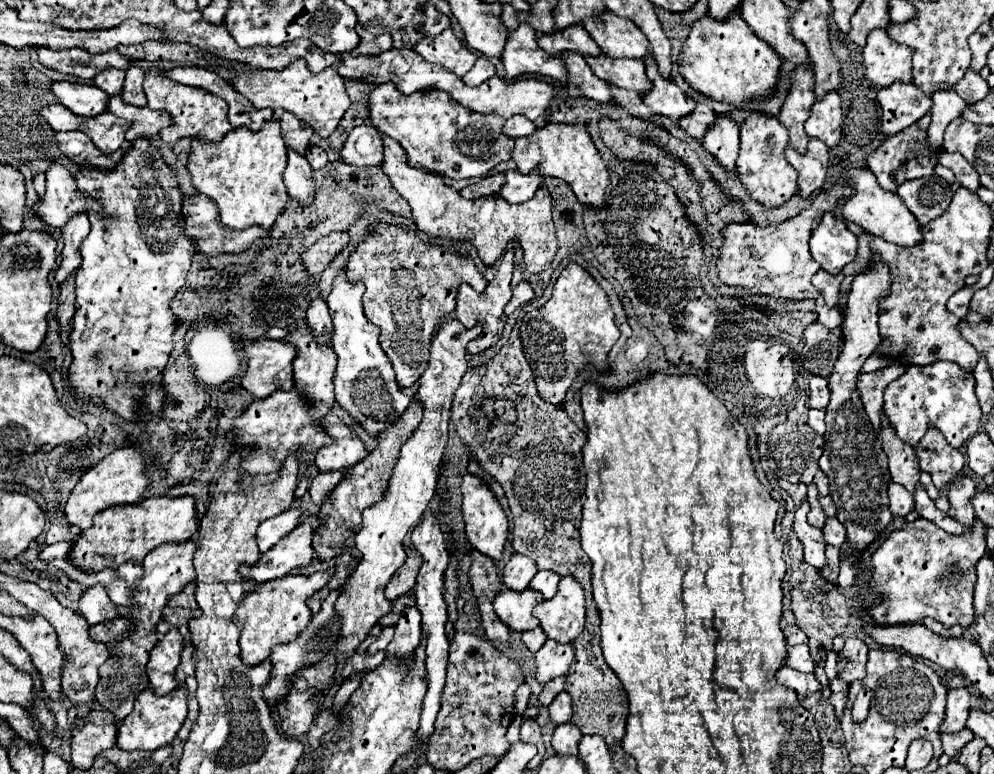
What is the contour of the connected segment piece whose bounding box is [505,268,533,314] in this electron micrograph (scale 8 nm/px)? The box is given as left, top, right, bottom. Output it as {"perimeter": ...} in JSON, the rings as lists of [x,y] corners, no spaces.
{"perimeter":[[[519,268],[513,270],[511,288],[513,288],[513,298],[511,298],[511,302],[505,306],[505,312],[507,312],[507,314],[511,314],[517,306],[527,304],[527,302],[533,298],[533,288],[531,288],[531,284],[525,280],[525,276],[523,276],[523,272],[521,272]]]}

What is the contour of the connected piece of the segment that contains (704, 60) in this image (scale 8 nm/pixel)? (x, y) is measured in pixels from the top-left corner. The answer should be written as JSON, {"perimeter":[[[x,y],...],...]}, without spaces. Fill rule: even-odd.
{"perimeter":[[[737,10],[731,12],[727,20],[711,20],[711,16],[695,20],[681,48],[677,64],[679,74],[689,82],[693,90],[735,106],[745,104],[751,98],[769,96],[775,90],[781,68],[779,56],[771,50],[771,46],[763,44],[755,32],[751,32]]]}

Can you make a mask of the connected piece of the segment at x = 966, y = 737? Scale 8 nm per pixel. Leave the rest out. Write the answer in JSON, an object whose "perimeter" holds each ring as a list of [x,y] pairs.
{"perimeter":[[[963,728],[961,732],[957,734],[941,734],[941,740],[943,740],[943,752],[947,752],[949,756],[957,756],[959,750],[971,742],[975,738],[975,734],[969,730],[969,728]]]}

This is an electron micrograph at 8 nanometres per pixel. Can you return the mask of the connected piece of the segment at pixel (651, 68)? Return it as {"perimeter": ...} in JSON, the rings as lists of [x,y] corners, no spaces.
{"perimeter":[[[647,54],[645,58],[645,72],[651,80],[651,90],[645,92],[643,102],[651,108],[653,114],[669,116],[673,122],[677,122],[681,116],[687,116],[695,108],[695,100],[687,96],[671,78],[663,78],[657,70],[655,58]]]}

